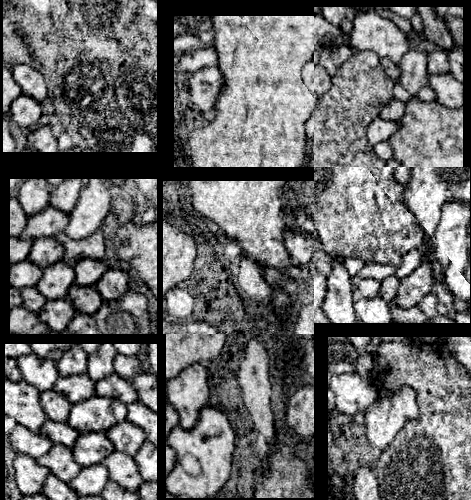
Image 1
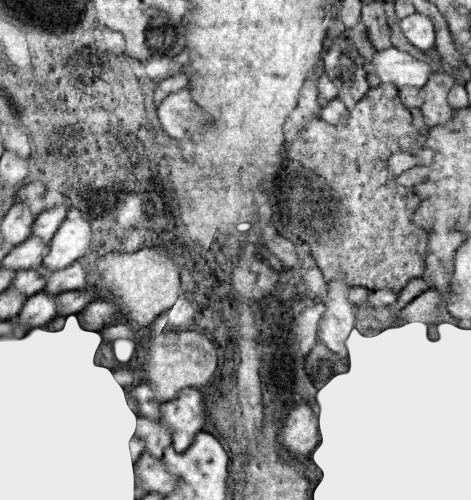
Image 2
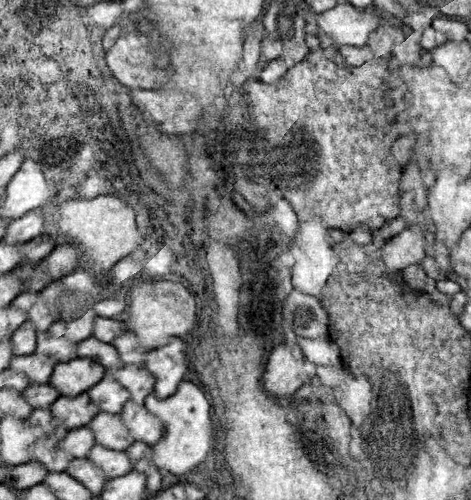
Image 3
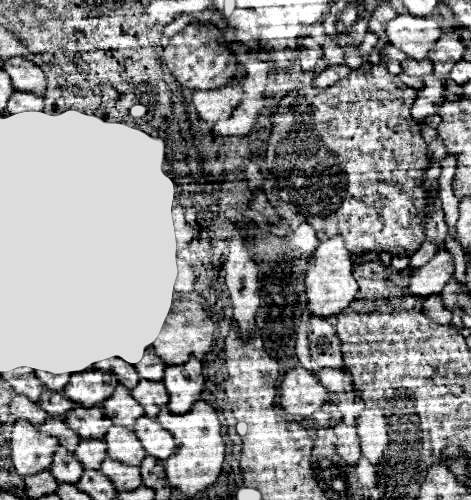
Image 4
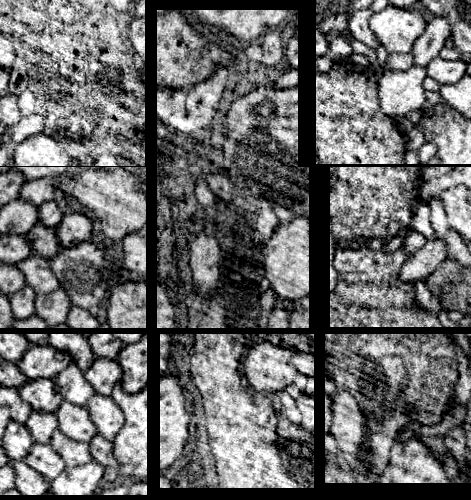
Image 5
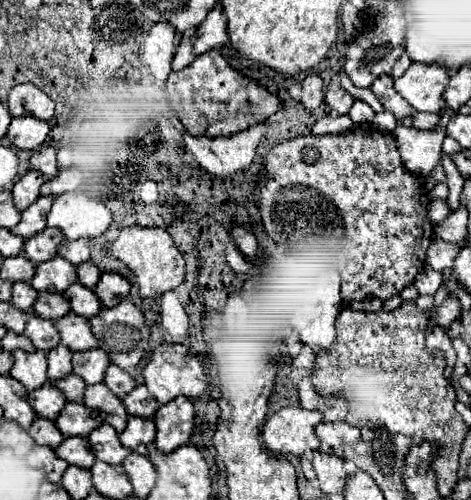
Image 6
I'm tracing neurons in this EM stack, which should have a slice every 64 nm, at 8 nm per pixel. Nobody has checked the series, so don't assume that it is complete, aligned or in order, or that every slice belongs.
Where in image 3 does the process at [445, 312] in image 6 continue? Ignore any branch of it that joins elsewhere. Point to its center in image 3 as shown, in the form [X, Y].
[408, 249]

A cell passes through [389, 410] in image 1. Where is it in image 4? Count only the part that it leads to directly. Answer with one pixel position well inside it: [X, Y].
[372, 427]

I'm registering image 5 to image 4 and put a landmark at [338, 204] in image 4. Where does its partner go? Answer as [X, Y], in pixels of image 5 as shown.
[302, 193]

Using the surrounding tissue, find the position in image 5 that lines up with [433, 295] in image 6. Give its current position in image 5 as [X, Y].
[428, 232]

